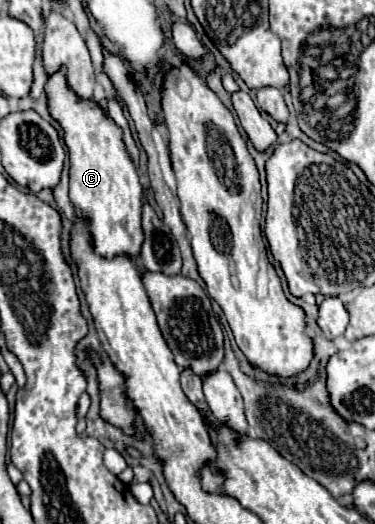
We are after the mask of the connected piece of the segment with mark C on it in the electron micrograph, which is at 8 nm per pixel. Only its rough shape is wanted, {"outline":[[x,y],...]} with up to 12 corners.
{"outline":[[48,75],[70,201],[96,253],[138,257],[144,195],[122,129]]}

